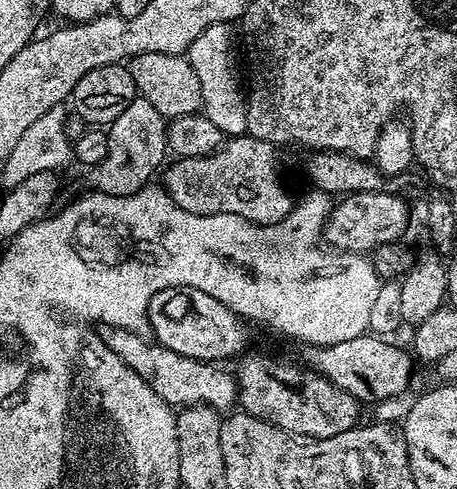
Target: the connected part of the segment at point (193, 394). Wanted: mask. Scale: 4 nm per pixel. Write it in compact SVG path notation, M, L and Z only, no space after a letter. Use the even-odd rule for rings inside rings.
M112 328L107 333L109 348L134 372L138 372L138 376L142 376L142 380L146 380L146 384L150 384L156 395L169 406L180 408L184 405L204 403L219 412L228 412L237 405L238 387L231 369L223 370L220 367L223 365L216 362L199 362L197 358L170 352L170 348L132 331Z

